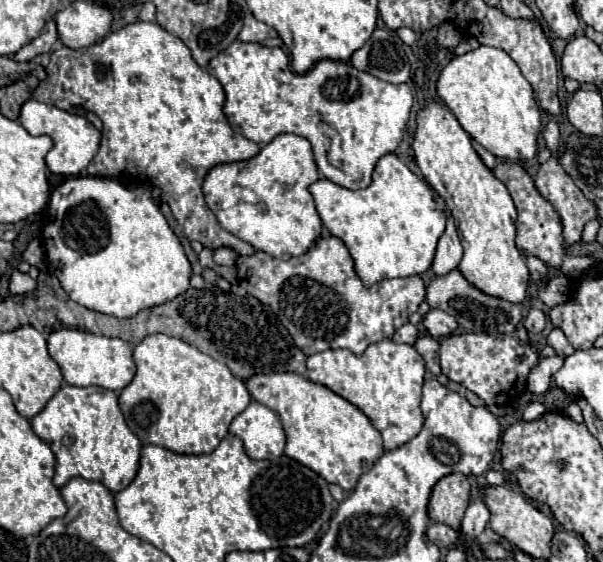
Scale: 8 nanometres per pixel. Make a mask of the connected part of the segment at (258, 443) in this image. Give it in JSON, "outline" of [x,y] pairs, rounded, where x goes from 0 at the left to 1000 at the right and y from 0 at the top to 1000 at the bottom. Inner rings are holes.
{"outline":[[[425,714],[388,742],[381,770],[401,781],[418,817],[461,817],[471,806],[474,774],[461,738]]]}

